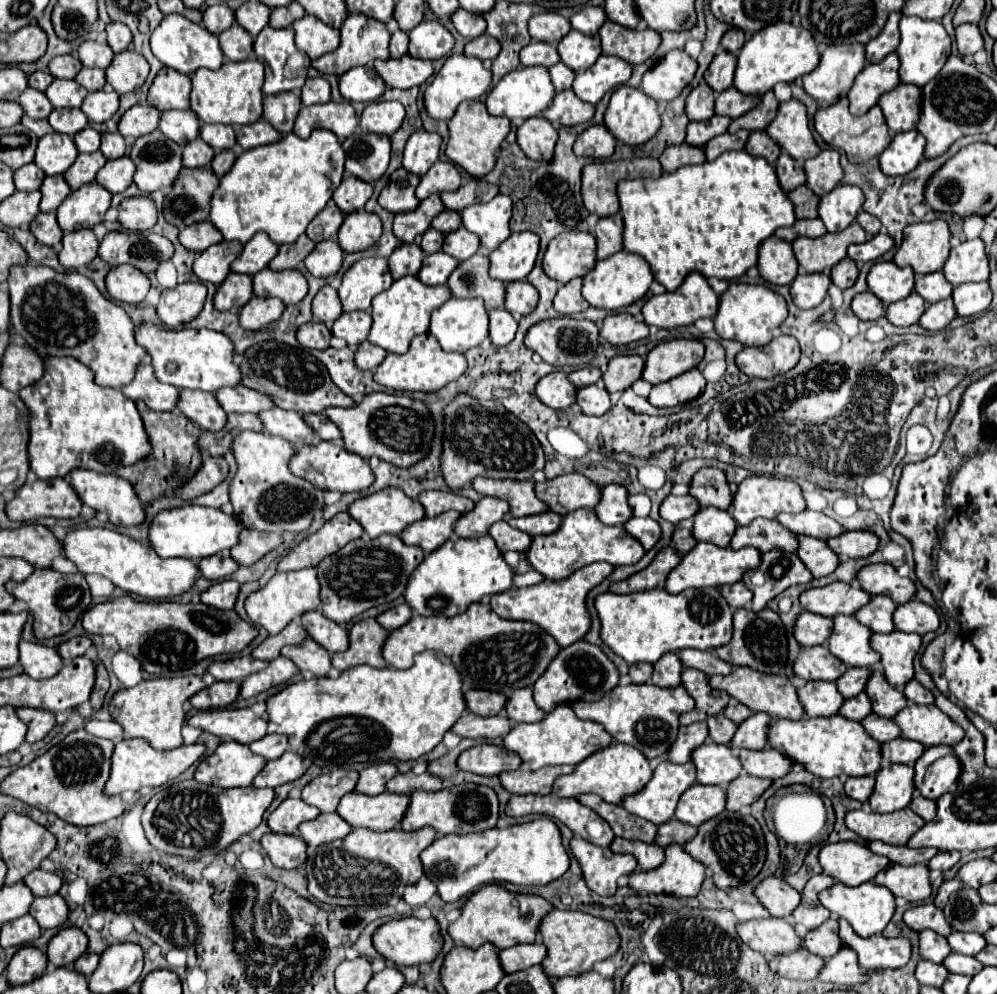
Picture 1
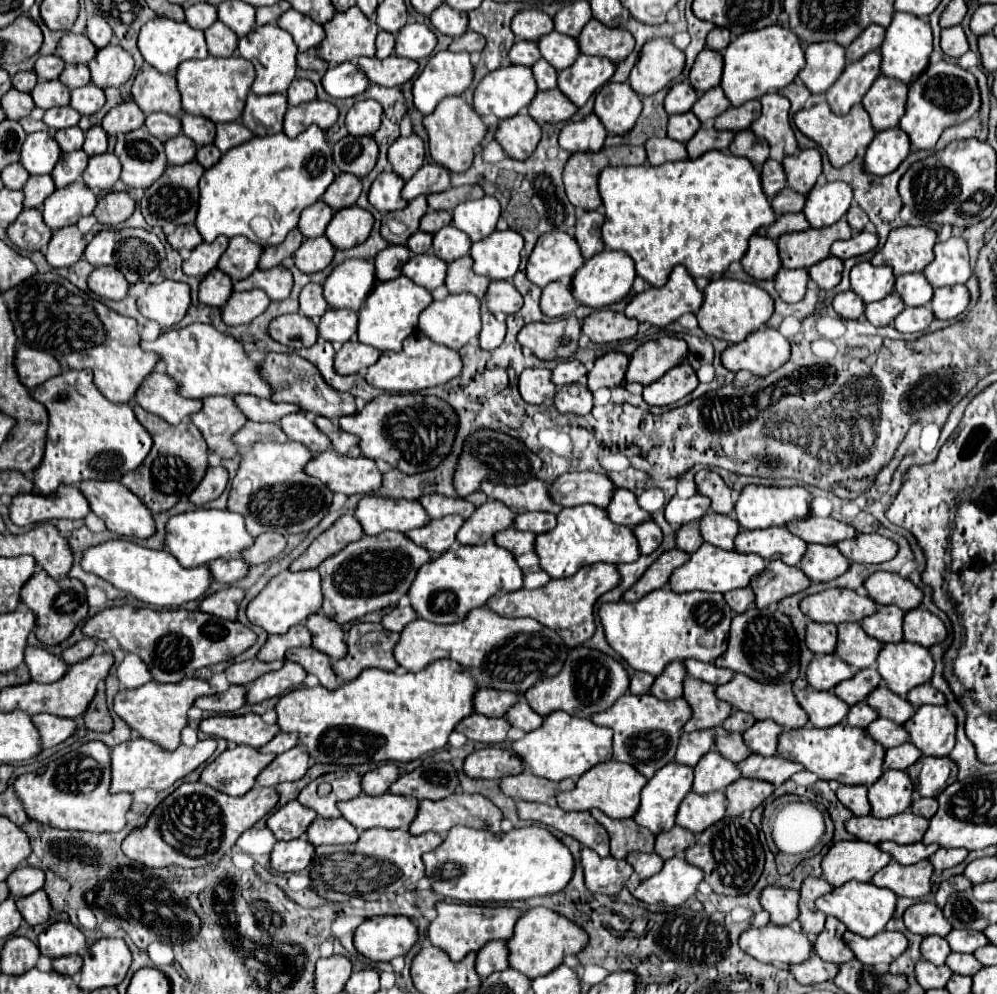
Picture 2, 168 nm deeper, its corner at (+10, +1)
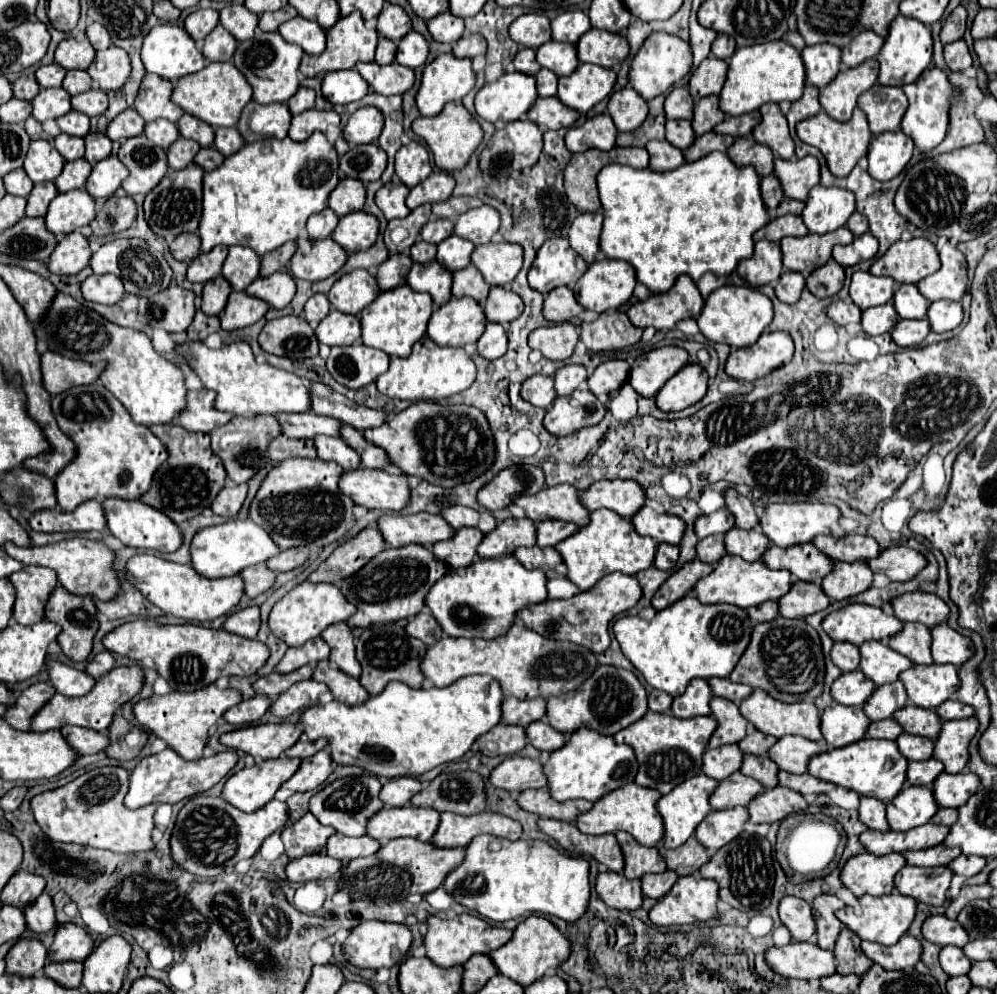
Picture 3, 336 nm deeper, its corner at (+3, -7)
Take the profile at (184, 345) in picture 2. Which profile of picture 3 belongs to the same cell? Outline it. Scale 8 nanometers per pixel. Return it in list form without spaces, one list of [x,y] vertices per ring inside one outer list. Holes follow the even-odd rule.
[[[187,341],[179,347],[179,351],[185,355],[193,353],[191,369],[201,377],[207,389],[217,391],[219,411],[233,411],[235,415],[241,415],[241,417],[311,411],[311,391],[305,379],[273,365],[273,359],[278,356],[271,355],[267,363],[263,357],[253,357],[251,347],[243,341],[225,345],[221,349],[209,349],[201,341]]]

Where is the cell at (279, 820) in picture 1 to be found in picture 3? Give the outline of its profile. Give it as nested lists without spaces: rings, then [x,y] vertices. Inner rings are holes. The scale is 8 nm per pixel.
[[[307,813],[295,825],[287,827],[281,833],[281,839],[285,843],[285,853],[289,855],[289,859],[299,859],[303,855],[321,853],[327,845],[327,839],[335,833],[337,831],[333,827],[321,825],[311,813]]]

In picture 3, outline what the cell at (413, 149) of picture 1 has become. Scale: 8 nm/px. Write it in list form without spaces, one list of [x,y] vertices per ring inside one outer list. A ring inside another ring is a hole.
[[[411,141],[409,145],[405,145],[397,151],[397,155],[395,155],[395,175],[409,189],[419,185],[423,179],[427,179],[431,175],[431,171],[433,171],[433,167],[431,167],[429,153],[421,143]]]

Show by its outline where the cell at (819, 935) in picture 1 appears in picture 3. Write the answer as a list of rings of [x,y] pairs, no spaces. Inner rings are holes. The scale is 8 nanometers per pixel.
[[[843,927],[837,945],[835,945],[835,959],[841,975],[863,975],[873,961],[861,951],[861,939],[847,927]]]

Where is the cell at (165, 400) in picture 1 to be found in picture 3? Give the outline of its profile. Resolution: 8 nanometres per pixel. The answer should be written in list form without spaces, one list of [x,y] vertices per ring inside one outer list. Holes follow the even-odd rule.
[[[203,389],[203,391],[189,391],[189,411],[177,419],[177,423],[189,431],[201,431],[211,433],[213,429],[229,423],[233,419],[233,413],[223,413],[215,409],[215,391]]]

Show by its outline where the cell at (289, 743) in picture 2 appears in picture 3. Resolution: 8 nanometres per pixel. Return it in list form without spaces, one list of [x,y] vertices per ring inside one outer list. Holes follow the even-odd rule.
[[[317,739],[317,741],[297,741],[293,747],[289,747],[289,751],[285,751],[287,757],[299,757],[299,759],[305,759],[305,757],[311,757],[315,755],[317,751],[325,749],[329,745],[327,739]]]

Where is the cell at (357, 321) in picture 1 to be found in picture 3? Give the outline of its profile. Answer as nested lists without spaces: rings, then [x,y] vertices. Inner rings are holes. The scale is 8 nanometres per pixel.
[[[333,309],[329,315],[317,325],[315,335],[321,343],[333,345],[353,345],[361,339],[361,325],[355,315],[341,315],[341,311]]]

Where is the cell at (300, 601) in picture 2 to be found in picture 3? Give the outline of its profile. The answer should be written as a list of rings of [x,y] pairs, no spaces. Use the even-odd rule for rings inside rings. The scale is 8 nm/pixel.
[[[305,581],[305,583],[297,585],[295,589],[291,589],[281,601],[275,603],[275,607],[269,615],[269,627],[289,647],[301,647],[309,639],[319,637],[329,625],[347,621],[355,611],[357,611],[357,607],[343,597],[343,593],[337,585],[331,585],[331,583],[317,585],[317,583]]]

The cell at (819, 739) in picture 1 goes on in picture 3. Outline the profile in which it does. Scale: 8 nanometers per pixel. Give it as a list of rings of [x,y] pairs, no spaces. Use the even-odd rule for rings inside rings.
[[[861,739],[861,743],[853,743],[853,747],[841,747],[841,751],[827,751],[825,755],[817,755],[817,759],[809,761],[807,773],[817,779],[831,781],[845,789],[857,791],[859,795],[891,803],[907,781],[907,759],[899,753],[895,741]]]

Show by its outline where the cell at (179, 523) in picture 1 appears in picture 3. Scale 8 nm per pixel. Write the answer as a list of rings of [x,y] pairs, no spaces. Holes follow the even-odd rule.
[[[231,519],[223,525],[207,527],[207,529],[199,531],[191,543],[193,567],[195,567],[195,571],[199,571],[199,575],[209,577],[209,579],[239,575],[249,565],[269,561],[271,557],[277,555],[277,551],[281,551],[281,549],[275,545],[271,535],[265,529],[257,527],[257,523],[253,523],[251,519],[245,519],[245,521]]]

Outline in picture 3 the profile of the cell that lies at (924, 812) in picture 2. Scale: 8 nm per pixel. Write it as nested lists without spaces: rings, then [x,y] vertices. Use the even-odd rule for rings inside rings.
[[[941,809],[941,811],[937,811],[937,815],[931,821],[937,823],[937,825],[951,827],[957,821],[957,817],[959,817],[959,811],[957,809]]]

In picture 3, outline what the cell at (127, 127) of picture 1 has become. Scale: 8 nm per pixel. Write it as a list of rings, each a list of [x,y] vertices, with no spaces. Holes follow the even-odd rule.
[[[127,109],[123,113],[119,113],[107,127],[107,137],[111,141],[125,141],[129,137],[137,137],[143,135],[143,127],[145,121],[143,117],[135,111],[135,109]]]

